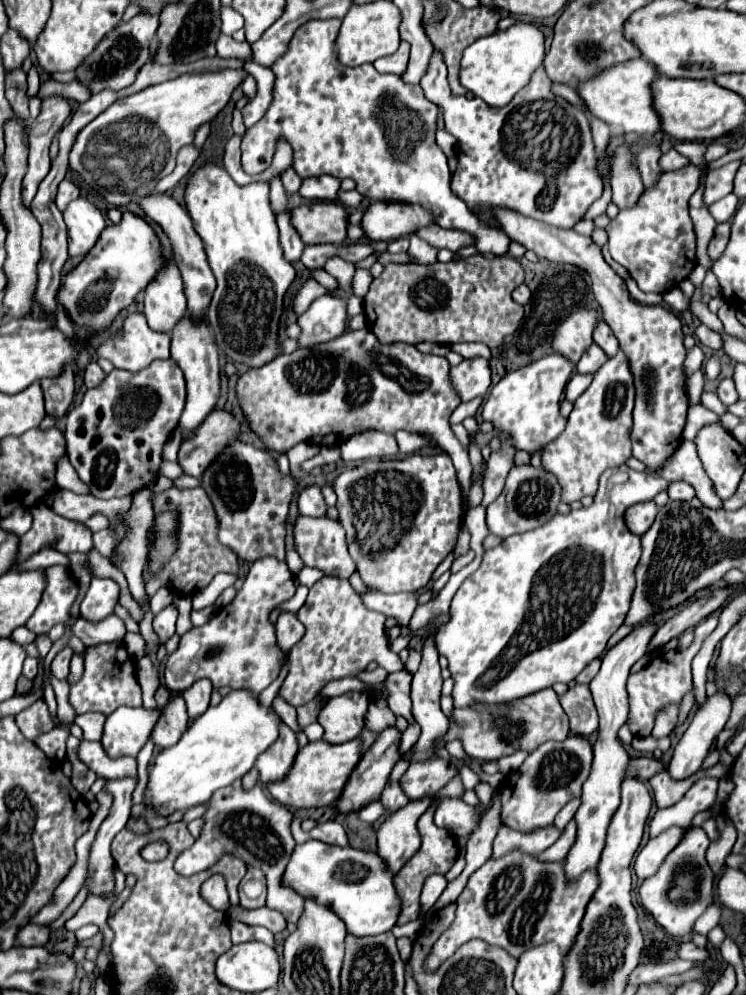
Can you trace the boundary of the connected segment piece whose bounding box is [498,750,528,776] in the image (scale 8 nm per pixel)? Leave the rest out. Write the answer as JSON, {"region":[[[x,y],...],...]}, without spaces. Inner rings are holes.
{"region":[[[516,752],[516,754],[512,754],[512,756],[506,756],[506,758],[500,758],[498,760],[498,770],[504,774],[504,776],[508,776],[510,772],[514,772],[514,770],[518,770],[518,766],[524,762],[524,758],[528,756],[528,752]]]}

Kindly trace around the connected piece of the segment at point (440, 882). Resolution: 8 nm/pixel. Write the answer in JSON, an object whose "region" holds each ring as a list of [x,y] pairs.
{"region":[[[434,874],[432,878],[426,878],[426,882],[422,886],[422,908],[424,908],[424,912],[428,912],[434,906],[438,896],[444,892],[446,884],[448,882],[446,882],[444,874]]]}

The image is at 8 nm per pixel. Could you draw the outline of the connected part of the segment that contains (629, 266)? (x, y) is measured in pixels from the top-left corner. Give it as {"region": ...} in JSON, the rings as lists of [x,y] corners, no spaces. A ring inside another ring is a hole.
{"region":[[[688,164],[676,172],[664,172],[660,176],[660,182],[652,190],[646,190],[640,196],[640,202],[632,210],[620,212],[606,226],[610,256],[630,272],[630,276],[636,280],[636,284],[642,292],[664,294],[670,288],[674,288],[678,282],[682,282],[694,268],[694,264],[696,264],[696,234],[694,234],[694,224],[688,214],[688,200],[690,200],[692,192],[698,190],[700,176],[702,176],[702,166],[696,166],[696,164]]]}

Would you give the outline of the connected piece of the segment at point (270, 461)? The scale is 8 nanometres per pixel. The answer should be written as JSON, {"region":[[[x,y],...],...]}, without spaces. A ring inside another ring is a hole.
{"region":[[[242,440],[230,442],[204,470],[200,486],[206,490],[218,518],[218,540],[222,546],[230,548],[240,560],[256,562],[264,556],[274,556],[280,562],[286,562],[286,518],[290,512],[290,500],[296,492],[296,480],[292,474],[282,474],[276,460],[266,450],[258,450]]]}

